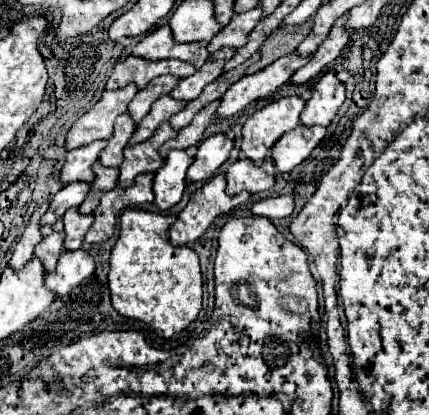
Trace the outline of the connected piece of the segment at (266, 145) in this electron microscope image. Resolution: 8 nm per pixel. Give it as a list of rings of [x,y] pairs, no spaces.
[[[284,96],[256,110],[242,128],[242,152],[260,166],[274,142],[300,124],[302,110],[300,96]]]

